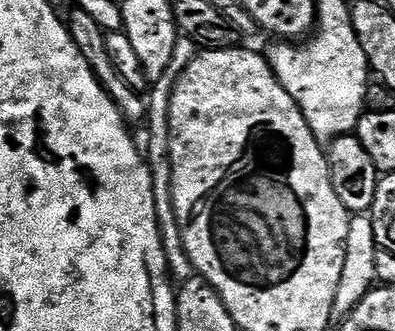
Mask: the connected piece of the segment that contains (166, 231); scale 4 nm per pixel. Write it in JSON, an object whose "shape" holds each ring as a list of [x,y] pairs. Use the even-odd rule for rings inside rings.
{"shape":[[[187,36],[177,37],[174,44],[174,56],[170,56],[170,65],[166,67],[166,72],[155,79],[150,86],[150,95],[147,99],[146,125],[148,124],[148,150],[146,146],[146,161],[149,168],[152,169],[152,191],[156,201],[156,215],[160,225],[160,235],[162,244],[166,252],[166,264],[168,273],[177,283],[190,280],[194,276],[192,261],[184,247],[184,230],[182,229],[181,219],[174,216],[174,200],[172,199],[172,161],[168,155],[168,137],[170,128],[168,127],[168,109],[172,99],[172,89],[176,86],[176,81],[180,74],[194,60],[198,53],[198,44],[196,41]]]}

